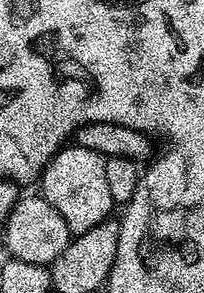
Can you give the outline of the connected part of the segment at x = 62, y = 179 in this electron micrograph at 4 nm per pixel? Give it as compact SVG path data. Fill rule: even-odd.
M75 146L61 148L40 173L38 187L39 195L50 202L58 214L62 214L72 236L86 234L86 230L91 230L93 226L98 226L98 222L113 215L114 205L106 183L106 159L94 154L94 150Z

